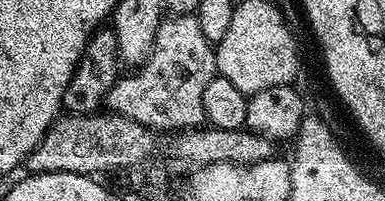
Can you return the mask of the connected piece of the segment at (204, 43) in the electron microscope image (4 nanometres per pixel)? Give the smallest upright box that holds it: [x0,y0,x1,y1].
[106,16,217,128]

